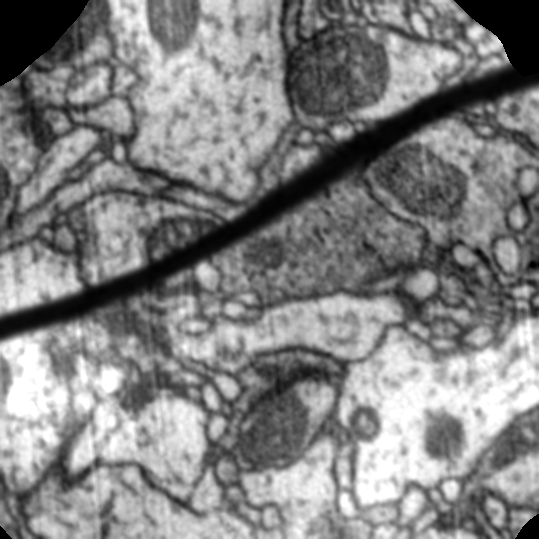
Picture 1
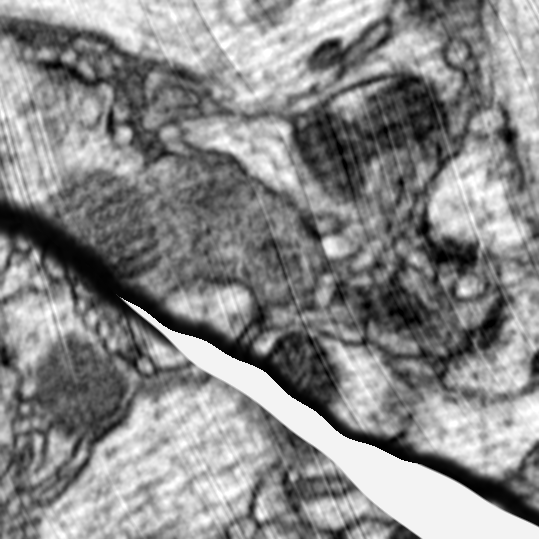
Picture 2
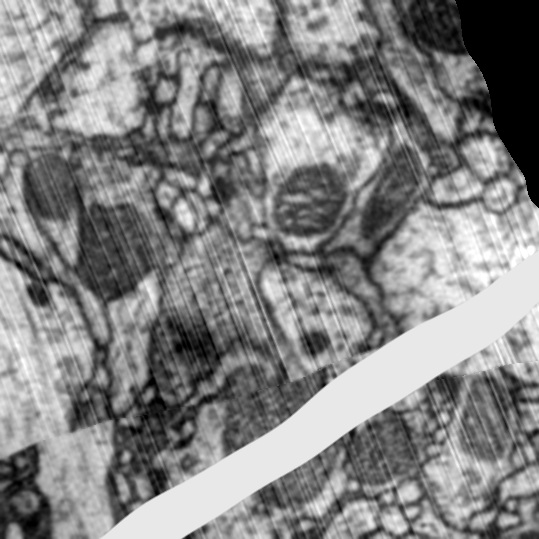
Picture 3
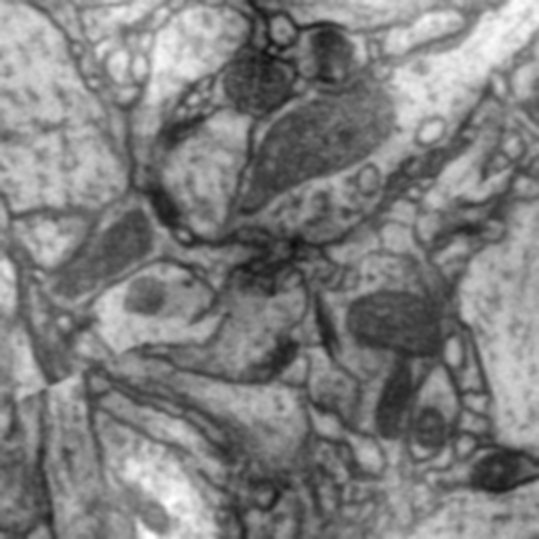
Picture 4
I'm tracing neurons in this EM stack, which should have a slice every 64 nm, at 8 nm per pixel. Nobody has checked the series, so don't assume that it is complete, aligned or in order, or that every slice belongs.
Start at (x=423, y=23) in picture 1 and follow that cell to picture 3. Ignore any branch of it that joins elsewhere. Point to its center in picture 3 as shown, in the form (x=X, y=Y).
(x=483, y=521)

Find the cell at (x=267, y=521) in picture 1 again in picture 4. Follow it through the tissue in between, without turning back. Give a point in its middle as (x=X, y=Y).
(x=465, y=444)

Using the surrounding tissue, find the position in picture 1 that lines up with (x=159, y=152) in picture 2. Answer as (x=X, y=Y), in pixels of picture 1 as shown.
(x=423, y=261)

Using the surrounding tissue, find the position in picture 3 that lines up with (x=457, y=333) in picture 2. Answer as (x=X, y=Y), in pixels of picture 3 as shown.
(x=211, y=56)

